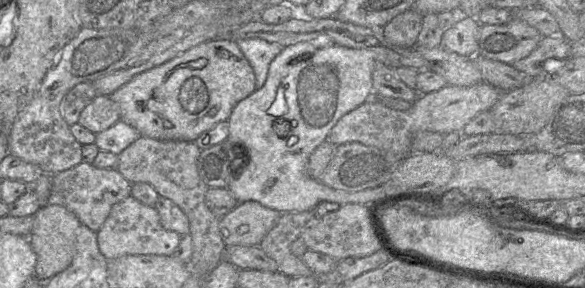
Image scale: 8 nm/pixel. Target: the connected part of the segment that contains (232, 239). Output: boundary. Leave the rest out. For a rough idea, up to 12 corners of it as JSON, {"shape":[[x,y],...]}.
{"shape":[[248,200],[220,218],[226,246],[259,246],[282,213]]}

